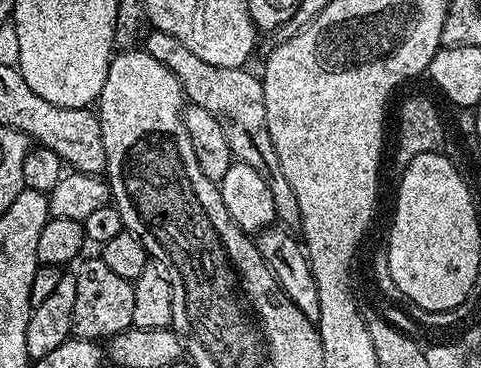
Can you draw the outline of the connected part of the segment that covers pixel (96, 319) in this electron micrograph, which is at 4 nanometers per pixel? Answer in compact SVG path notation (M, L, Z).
M103 259L85 260L74 273L77 278L77 302L73 302L73 332L78 339L103 342L132 327L135 286L132 281L121 278L121 274L113 274Z

